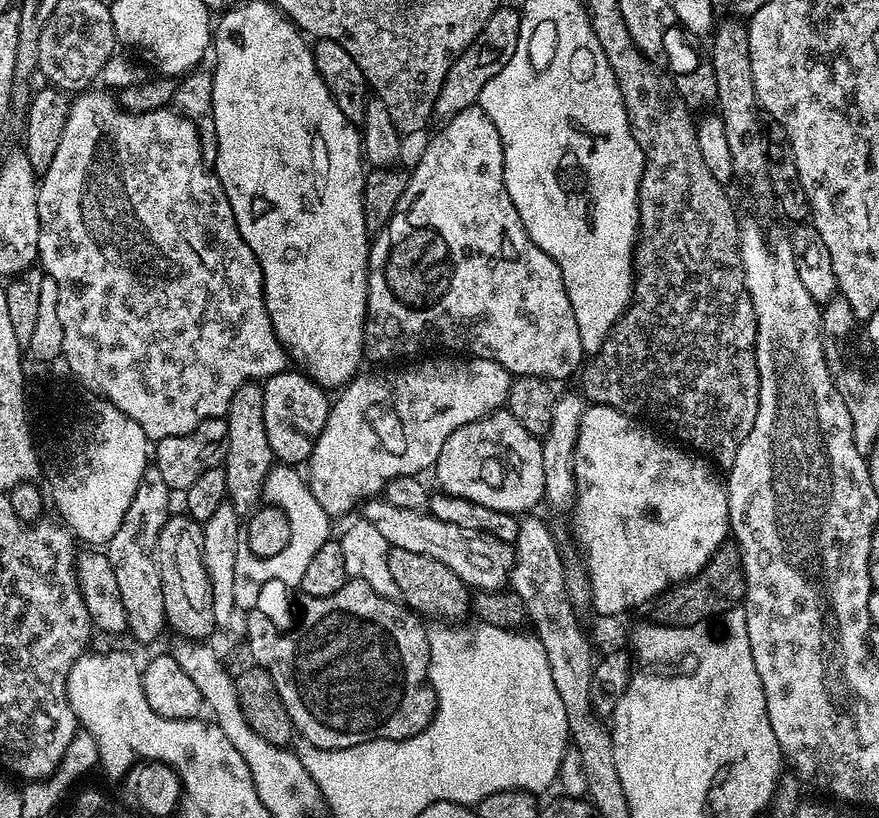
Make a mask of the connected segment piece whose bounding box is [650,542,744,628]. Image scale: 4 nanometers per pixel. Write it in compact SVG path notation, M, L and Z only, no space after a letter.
M725 542L712 555L710 562L706 562L706 566L702 566L702 570L698 574L694 574L689 580L683 580L680 584L671 585L651 601L651 619L667 628L692 628L696 624L712 622L723 617L733 611L743 601L743 598L742 554L735 542Z

